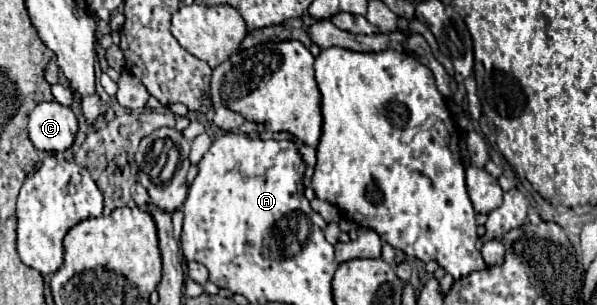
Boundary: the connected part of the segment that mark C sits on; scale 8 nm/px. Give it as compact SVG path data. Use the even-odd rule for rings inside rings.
M40 102L28 120L32 144L44 152L62 152L72 146L78 120L68 106L58 102Z

